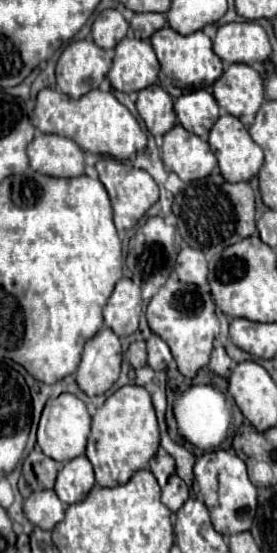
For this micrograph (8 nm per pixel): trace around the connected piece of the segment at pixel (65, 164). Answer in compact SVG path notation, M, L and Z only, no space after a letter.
M37 134L27 146L27 156L31 168L47 176L71 178L85 170L83 150L71 138L59 134Z

